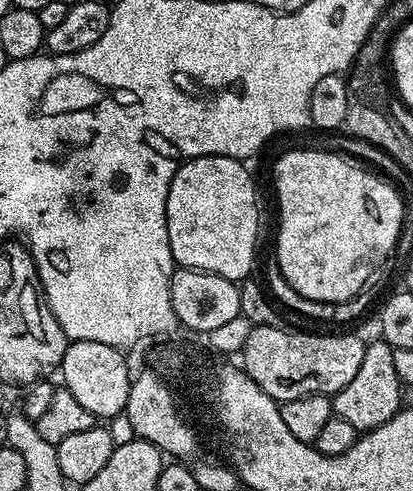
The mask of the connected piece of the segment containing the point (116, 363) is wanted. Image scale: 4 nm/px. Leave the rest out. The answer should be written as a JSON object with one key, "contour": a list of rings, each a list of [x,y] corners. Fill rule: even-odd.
{"contour":[[[70,341],[67,344],[60,374],[61,384],[72,395],[76,395],[77,401],[83,407],[92,411],[95,419],[102,417],[114,417],[125,414],[128,395],[130,394],[130,383],[132,372],[126,366],[127,354],[116,347],[108,347],[108,343],[96,343],[95,341]]]}

